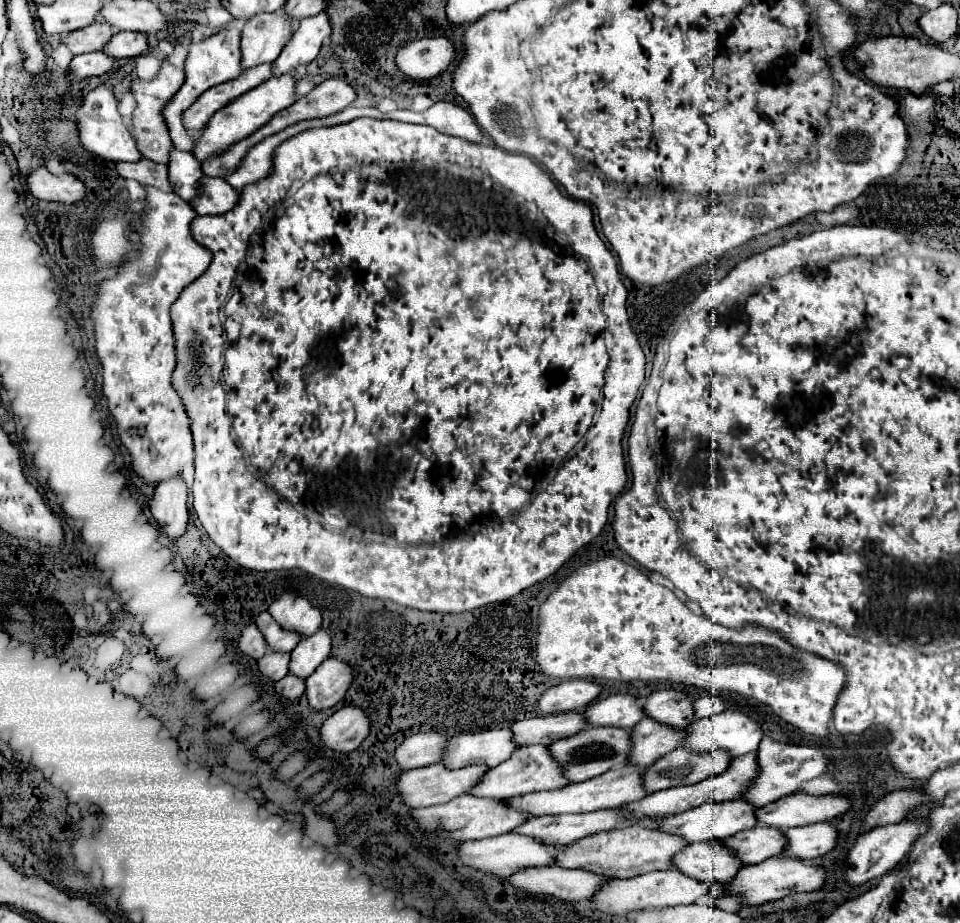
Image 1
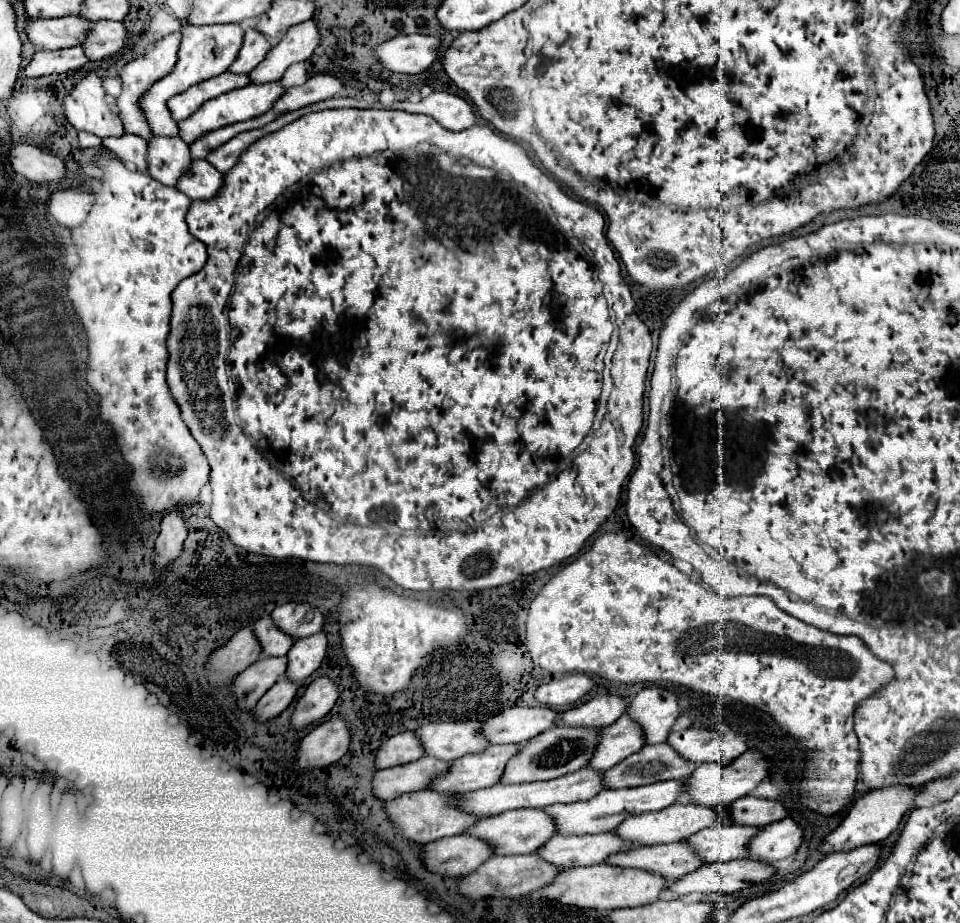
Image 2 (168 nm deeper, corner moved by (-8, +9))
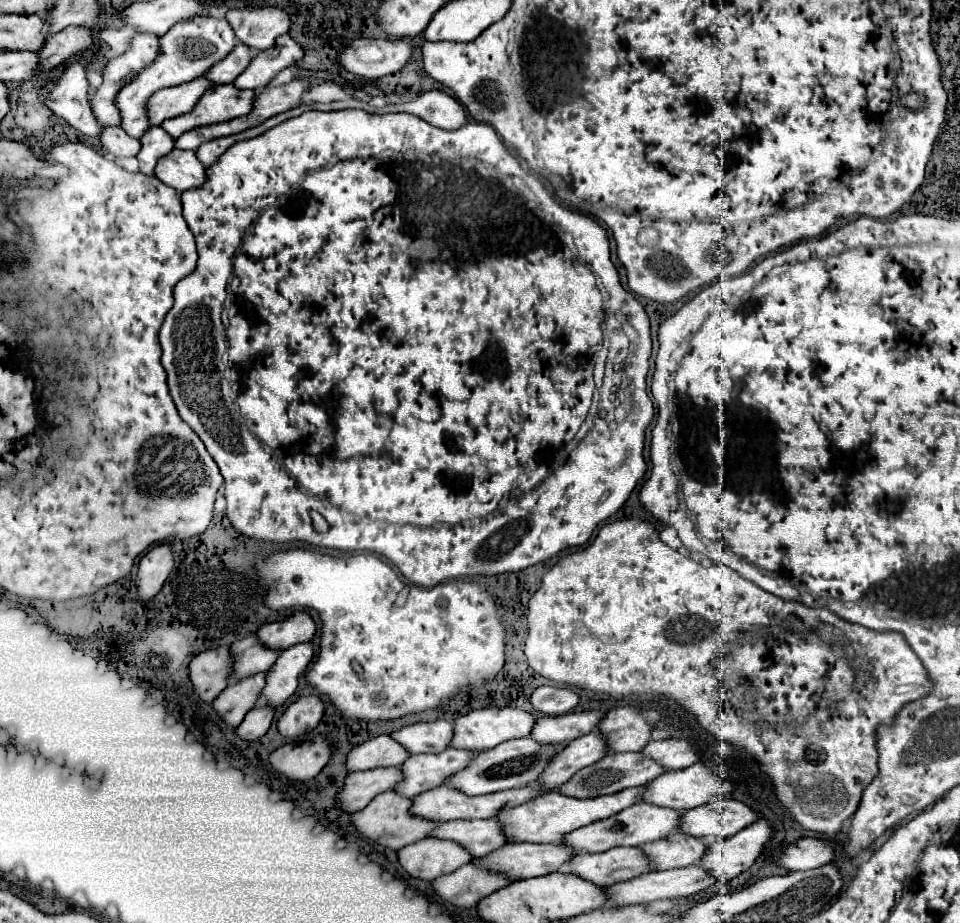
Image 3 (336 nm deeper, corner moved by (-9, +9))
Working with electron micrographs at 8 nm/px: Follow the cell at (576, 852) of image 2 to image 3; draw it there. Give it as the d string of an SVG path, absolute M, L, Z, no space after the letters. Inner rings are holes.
M508 843L484 859L476 859L486 869L508 873L514 879L540 877L558 871L566 861L576 855L568 845L542 845L542 843Z

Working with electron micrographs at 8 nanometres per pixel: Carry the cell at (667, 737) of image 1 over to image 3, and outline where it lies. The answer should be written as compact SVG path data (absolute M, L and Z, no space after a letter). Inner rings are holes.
M592 731L576 741L570 741L548 765L542 775L542 785L546 789L554 789L570 781L580 769L600 761L608 755L608 741L600 731Z

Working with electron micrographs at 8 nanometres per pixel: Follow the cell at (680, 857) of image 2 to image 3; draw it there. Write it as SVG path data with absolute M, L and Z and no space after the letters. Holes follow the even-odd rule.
M614 847L594 855L578 853L562 867L562 871L576 873L596 885L614 885L654 869L642 849L638 851L638 847Z

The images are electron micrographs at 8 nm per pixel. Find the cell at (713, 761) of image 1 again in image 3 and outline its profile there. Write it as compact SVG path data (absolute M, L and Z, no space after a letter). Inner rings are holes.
M612 753L604 759L600 759L598 763L578 771L568 783L564 783L560 787L562 795L570 795L570 797L598 797L598 795L610 795L610 793L618 793L622 789L628 787L640 787L640 785L648 785L650 781L654 781L656 777L660 777L666 769L662 765L658 765L656 761L652 761L650 757L644 757L642 753Z

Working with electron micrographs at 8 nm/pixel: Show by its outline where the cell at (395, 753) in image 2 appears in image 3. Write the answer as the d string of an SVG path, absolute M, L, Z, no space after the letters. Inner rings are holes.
M378 735L354 747L348 753L346 767L348 771L368 771L376 767L402 765L408 757L410 753L404 749L404 745L396 743L396 739L392 739L390 735Z

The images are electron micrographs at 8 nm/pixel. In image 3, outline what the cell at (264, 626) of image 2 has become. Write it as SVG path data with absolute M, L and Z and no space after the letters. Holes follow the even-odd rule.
M256 633L236 641L232 645L232 651L236 655L234 679L242 679L242 677L256 675L260 671L268 671L280 655L278 649L268 649L266 645L260 645L260 639L256 637Z

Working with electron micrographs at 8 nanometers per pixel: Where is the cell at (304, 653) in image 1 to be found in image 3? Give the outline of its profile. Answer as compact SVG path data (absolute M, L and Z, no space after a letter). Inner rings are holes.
M310 641L284 649L268 671L262 701L266 699L266 705L272 707L282 705L296 691L298 679L304 675L312 657L314 657L314 645Z

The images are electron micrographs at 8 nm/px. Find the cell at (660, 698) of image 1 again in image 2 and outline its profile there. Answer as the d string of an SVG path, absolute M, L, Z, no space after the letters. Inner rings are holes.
M659 687L643 689L627 703L627 715L639 723L645 745L665 743L671 725L679 717L677 697L673 691Z

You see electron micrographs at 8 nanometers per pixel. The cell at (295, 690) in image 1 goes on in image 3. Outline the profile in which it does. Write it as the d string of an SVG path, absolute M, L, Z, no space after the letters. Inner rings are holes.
M260 705L260 707L250 709L250 713L244 717L240 727L236 729L238 737L244 739L244 741L260 739L270 729L274 713L276 713L276 709L270 707L270 705Z

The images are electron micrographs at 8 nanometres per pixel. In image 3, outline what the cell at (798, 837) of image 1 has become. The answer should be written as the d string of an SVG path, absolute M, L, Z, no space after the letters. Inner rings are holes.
M760 819L732 837L718 839L702 857L700 865L710 869L720 879L734 879L752 867L758 857L766 855L766 845L770 843L772 835L772 823Z

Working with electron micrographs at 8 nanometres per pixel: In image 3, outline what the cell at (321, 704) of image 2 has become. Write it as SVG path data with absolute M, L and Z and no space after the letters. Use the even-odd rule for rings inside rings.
M318 695L298 697L278 719L278 731L290 739L304 737L320 723L322 715L324 715L324 703Z

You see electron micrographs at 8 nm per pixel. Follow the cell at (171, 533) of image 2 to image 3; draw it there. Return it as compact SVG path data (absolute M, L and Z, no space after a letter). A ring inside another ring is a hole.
M156 545L140 559L136 585L144 601L154 597L162 589L172 567L174 567L174 553L170 545Z

